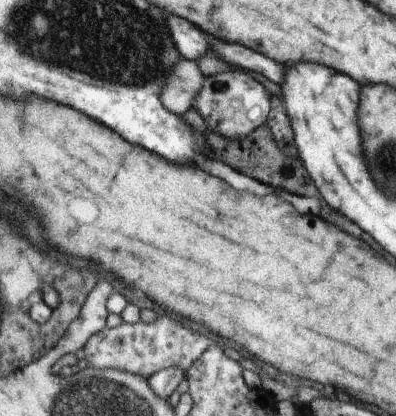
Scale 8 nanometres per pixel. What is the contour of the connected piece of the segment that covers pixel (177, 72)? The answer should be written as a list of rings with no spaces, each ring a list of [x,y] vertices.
[[[181,58],[169,72],[166,84],[159,94],[163,106],[176,115],[182,115],[190,108],[190,104],[200,89],[203,80],[195,61]]]

